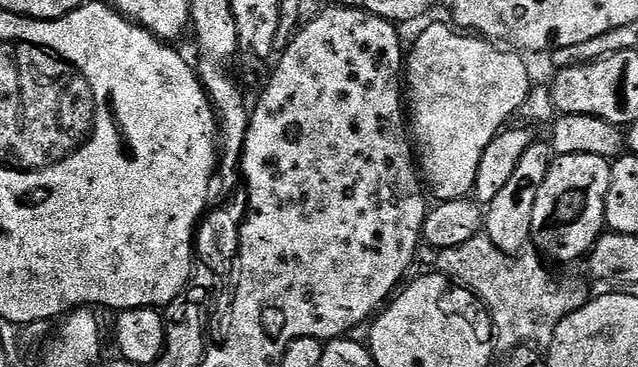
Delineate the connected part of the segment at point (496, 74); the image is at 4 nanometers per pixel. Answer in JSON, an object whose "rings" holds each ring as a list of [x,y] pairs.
{"rings":[[[449,24],[429,27],[411,46],[404,72],[410,137],[418,154],[418,168],[431,196],[433,193],[437,202],[468,197],[475,190],[482,151],[490,147],[500,130],[515,118],[520,106],[531,96],[530,71],[523,59],[526,60],[513,50],[499,47],[479,35],[456,30]]]}

